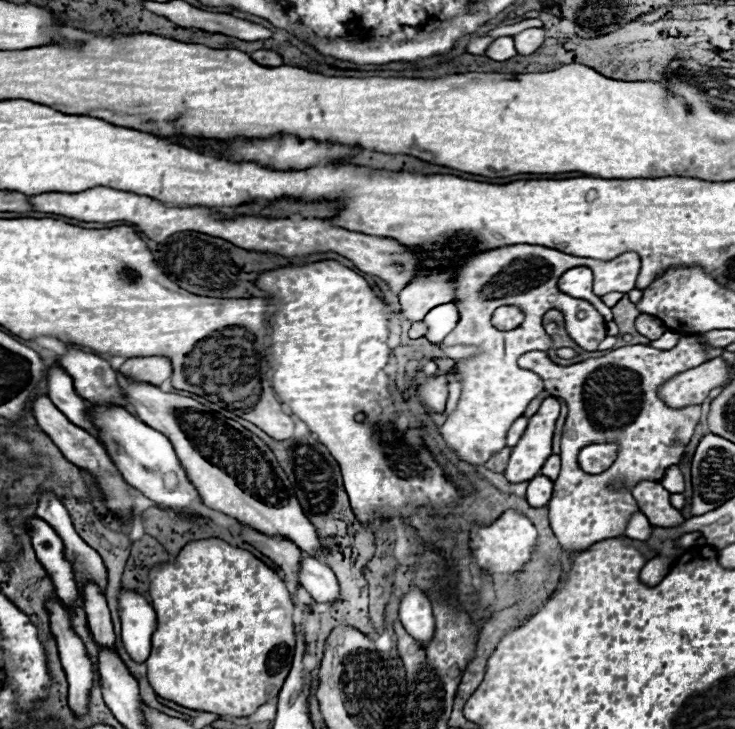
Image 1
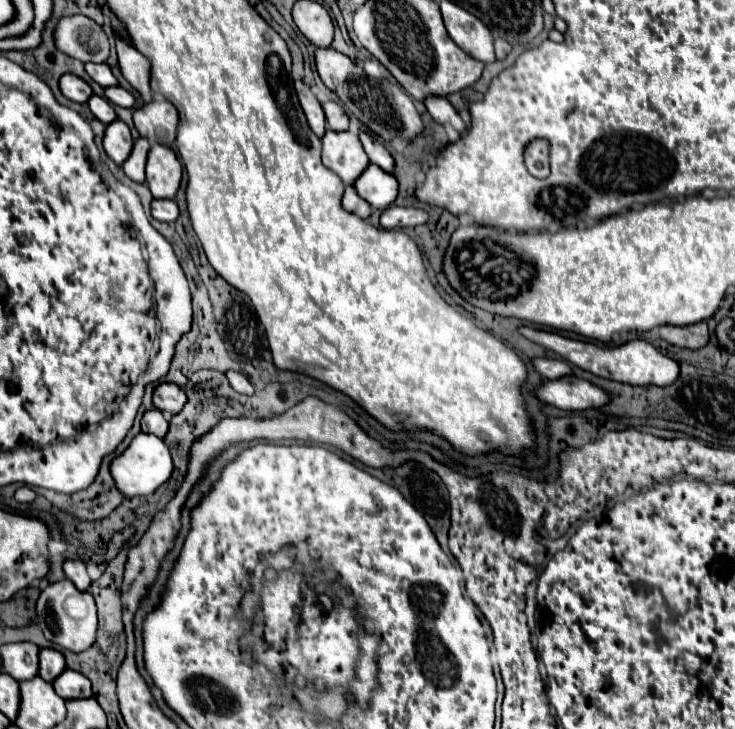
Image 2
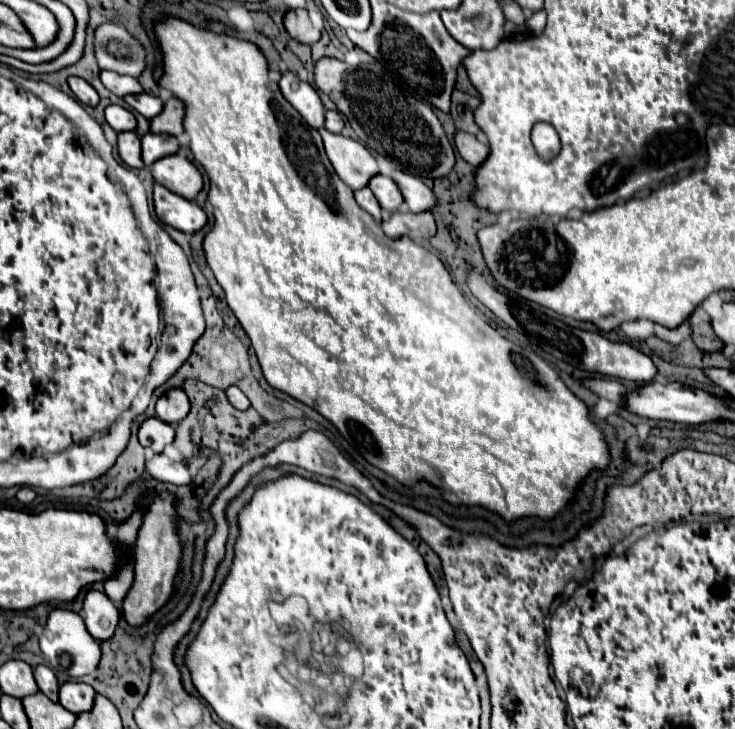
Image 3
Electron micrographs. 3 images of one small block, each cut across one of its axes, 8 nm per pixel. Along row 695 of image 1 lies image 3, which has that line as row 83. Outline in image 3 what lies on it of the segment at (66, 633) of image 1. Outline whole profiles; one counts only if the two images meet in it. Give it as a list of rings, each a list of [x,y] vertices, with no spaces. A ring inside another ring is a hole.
[[[70,76],[68,78],[68,84],[70,84],[70,90],[74,92],[74,96],[82,104],[88,104],[88,106],[96,106],[98,104],[98,92],[86,80],[80,80],[76,76]]]

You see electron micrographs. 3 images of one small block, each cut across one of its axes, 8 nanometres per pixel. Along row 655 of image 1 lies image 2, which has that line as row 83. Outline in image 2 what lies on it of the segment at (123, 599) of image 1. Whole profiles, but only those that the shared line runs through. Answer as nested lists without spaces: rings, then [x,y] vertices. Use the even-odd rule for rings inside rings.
[[[116,40],[116,52],[118,52],[118,62],[120,62],[120,72],[122,76],[130,82],[134,90],[142,96],[144,102],[152,100],[152,90],[150,90],[150,64],[148,58],[142,56],[136,48],[130,44]]]

